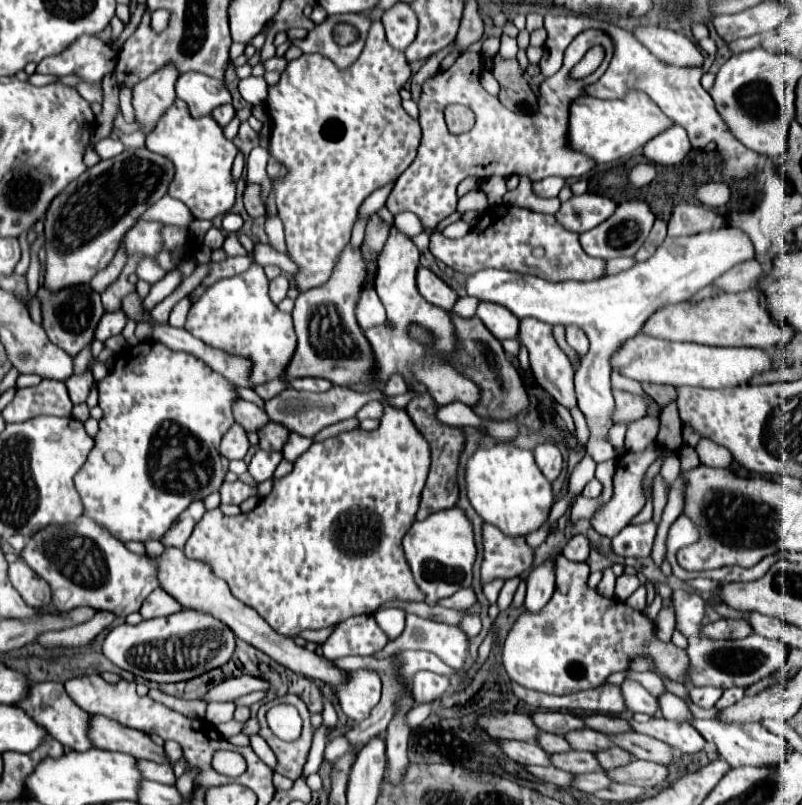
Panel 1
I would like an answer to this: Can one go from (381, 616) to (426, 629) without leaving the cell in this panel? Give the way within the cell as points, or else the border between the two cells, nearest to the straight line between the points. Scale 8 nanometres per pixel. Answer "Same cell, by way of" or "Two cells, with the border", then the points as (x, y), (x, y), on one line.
Two cells, with the border (390, 640), (395, 640), (396, 638), (399, 638), (399, 635), (401, 635), (401, 633), (403, 632), (403, 629), (405, 628), (406, 614)

